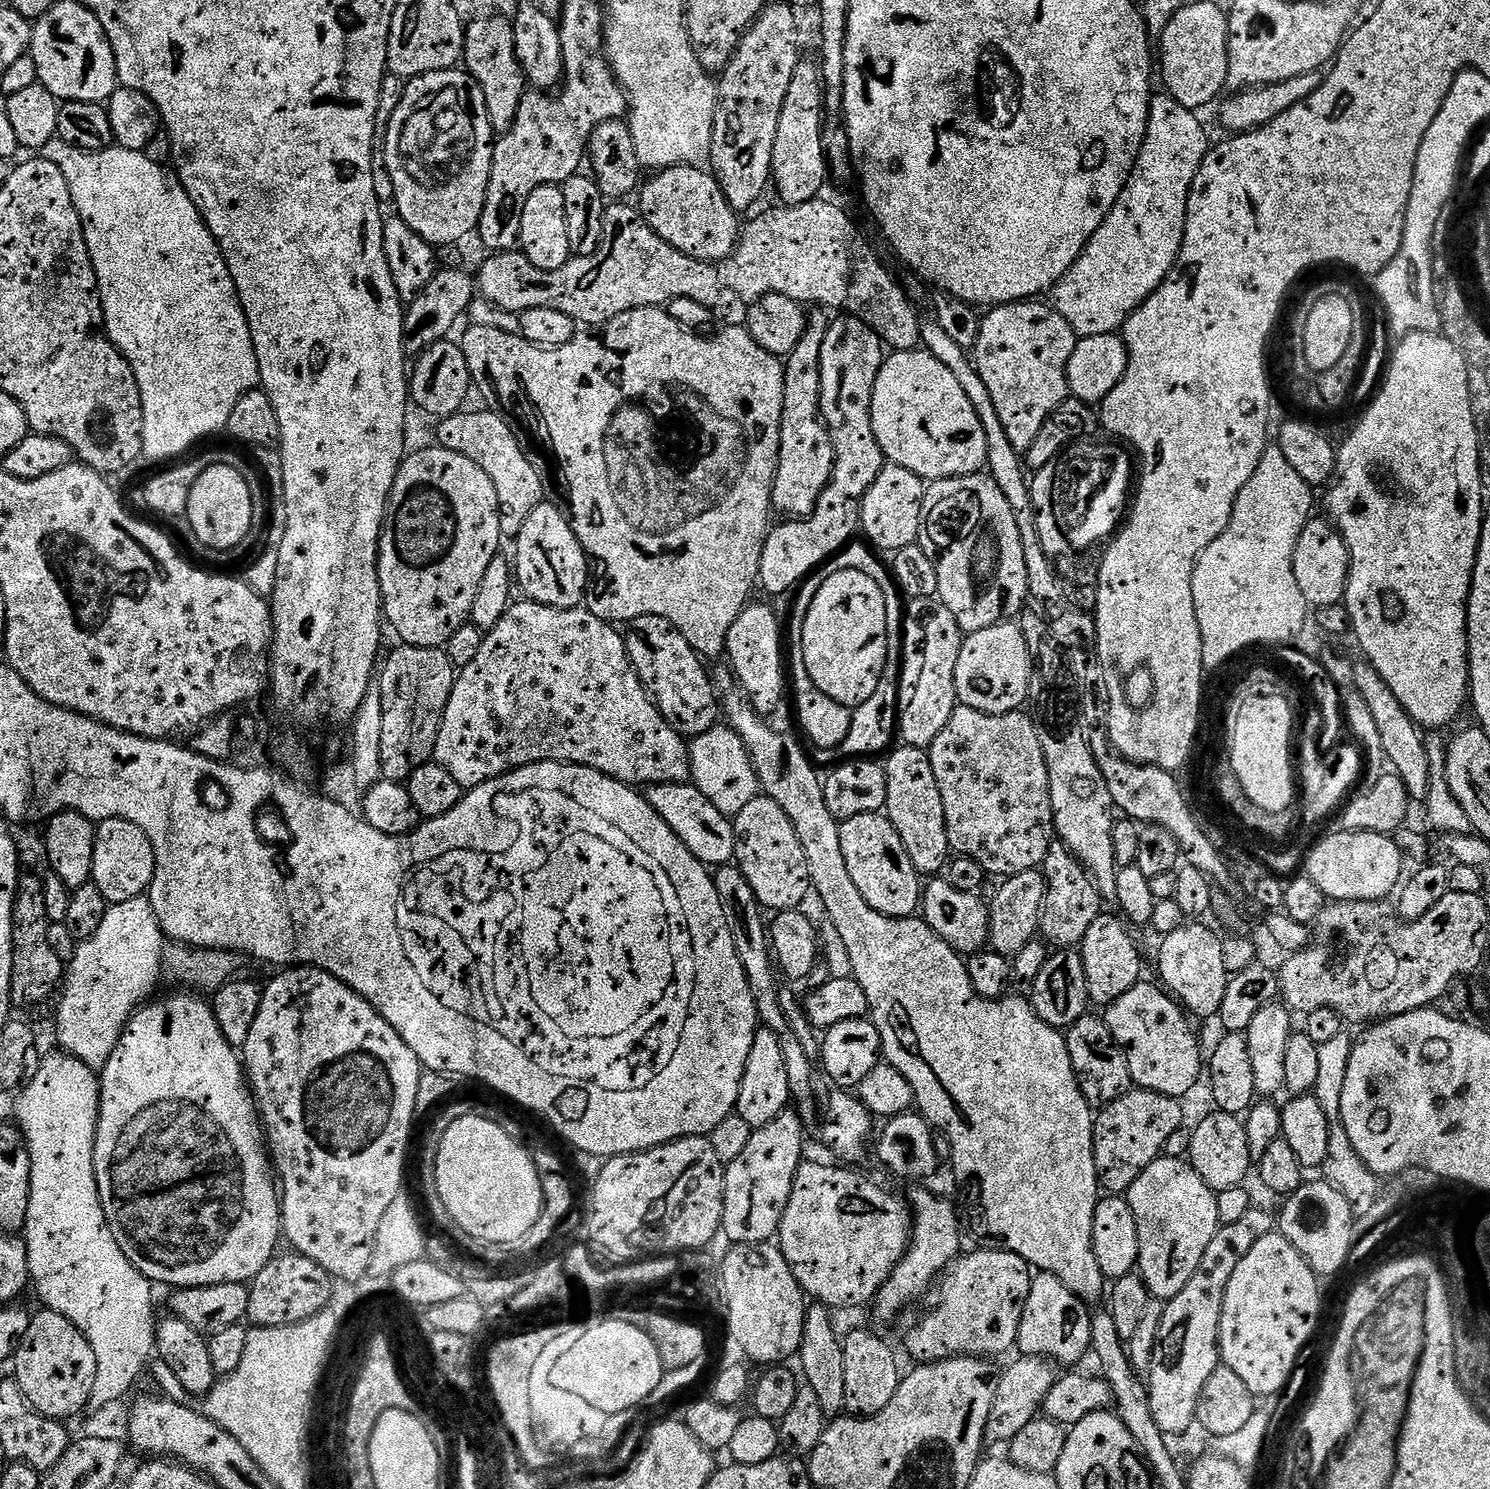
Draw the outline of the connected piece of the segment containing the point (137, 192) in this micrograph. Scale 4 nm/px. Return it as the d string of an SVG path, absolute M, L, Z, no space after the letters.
M57 138L43 148L42 156L43 159L59 166L66 178L66 186L70 186L70 198L74 198L74 206L78 210L84 227L90 262L94 266L96 291L100 293L100 308L104 312L104 330L108 334L109 342L127 358L129 366L134 370L134 378L138 382L138 394L142 398L143 455L149 456L152 460L175 461L185 455L183 452L191 444L196 444L199 440L214 435L215 432L223 433L228 427L230 410L234 410L238 398L242 398L242 394L253 391L260 383L260 367L250 334L250 326L240 305L234 278L230 274L224 254L220 250L220 243L212 237L210 230L204 225L200 211L194 206L190 194L186 194L175 171L168 169L167 172L158 161L151 160L144 152L126 150L119 146L111 146L100 151L88 151L76 148Z

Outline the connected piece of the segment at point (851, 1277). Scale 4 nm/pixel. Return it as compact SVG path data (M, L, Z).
M809 1162L801 1163L801 1166L796 1171L796 1177L792 1182L788 1201L785 1203L785 1210L780 1219L780 1230L778 1233L778 1247L780 1252L786 1258L786 1262L790 1266L790 1270L794 1274L794 1278L800 1283L800 1288L804 1291L805 1297L812 1296L817 1305L824 1305L825 1308L831 1310L846 1306L865 1307L871 1305L875 1301L876 1294L879 1292L881 1285L891 1274L893 1268L900 1261L900 1257L904 1255L904 1250L907 1247L910 1239L910 1212L904 1204L896 1196L891 1196L886 1189L880 1184L875 1184L872 1180L867 1180L860 1172L851 1172L851 1167L840 1166L844 1168L831 1168L828 1164L808 1164Z

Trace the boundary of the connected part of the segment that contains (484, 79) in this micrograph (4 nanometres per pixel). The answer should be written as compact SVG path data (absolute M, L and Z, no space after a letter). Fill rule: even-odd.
M484 14L467 25L462 57L463 63L465 65L468 63L467 71L478 82L486 98L486 114L490 118L492 131L496 134L503 134L510 130L526 91L524 71L520 68L516 57L512 21L508 18L503 20L500 16L503 15Z

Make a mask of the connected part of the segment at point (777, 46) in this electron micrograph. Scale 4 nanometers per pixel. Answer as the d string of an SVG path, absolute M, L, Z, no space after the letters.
M787 2L765 3L718 76L710 171L730 206L740 214L758 203L760 195L770 188L778 118L782 102L786 102L790 78L794 78L794 66L802 58L796 15L797 9Z

